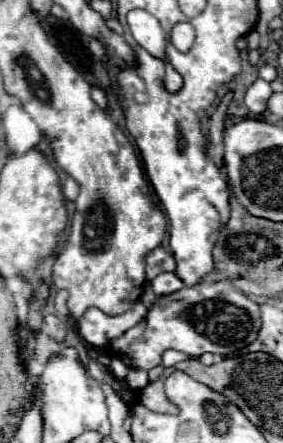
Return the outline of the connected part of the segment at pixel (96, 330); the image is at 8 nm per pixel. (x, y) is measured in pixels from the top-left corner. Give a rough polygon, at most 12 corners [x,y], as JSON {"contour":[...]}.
{"contour":[[141,300],[121,316],[89,308],[77,320],[85,342],[103,348],[141,322]]}

